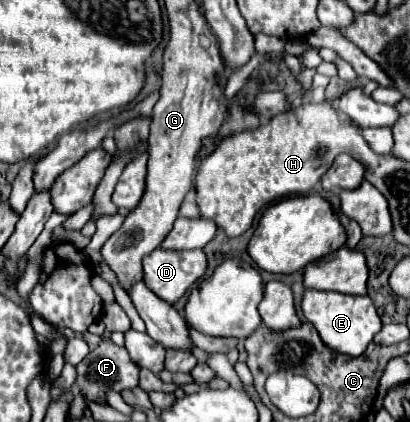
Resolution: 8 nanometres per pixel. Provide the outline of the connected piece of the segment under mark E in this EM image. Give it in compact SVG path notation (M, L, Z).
M306 290L302 300L302 310L306 320L314 324L320 338L326 346L340 354L360 356L372 338L380 332L382 322L380 316L368 296L350 296L340 292L322 292L322 290Z

